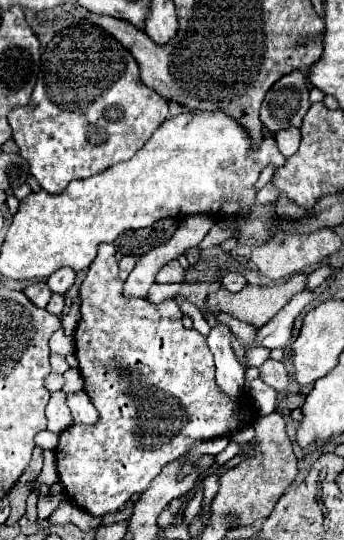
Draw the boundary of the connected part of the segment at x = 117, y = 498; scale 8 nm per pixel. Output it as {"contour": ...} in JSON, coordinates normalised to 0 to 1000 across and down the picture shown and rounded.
{"contour":[[[299,450],[288,454],[288,469],[276,476],[276,483],[265,487],[247,520],[235,524],[235,591],[230,602],[218,609],[218,661],[230,669],[230,687],[235,698],[247,706],[241,724],[259,731],[265,746],[276,750],[276,757],[288,761],[288,776],[270,787],[206,787],[195,791],[177,806],[172,806],[172,824],[166,824],[166,872],[172,872],[172,891],[183,894],[189,913],[201,917],[206,931],[218,931],[224,939],[247,943],[259,954],[270,957],[299,957],[317,946],[346,946],[392,913],[416,913],[439,891],[468,876],[474,861],[538,843],[555,828],[567,828],[584,817],[608,817],[608,813],[631,813],[631,809],[654,809],[672,802],[689,802],[724,787],[735,787],[741,772],[747,772],[747,754],[730,743],[730,735],[706,724],[689,735],[666,735],[642,724],[642,717],[625,706],[625,672],[619,672],[619,657],[602,643],[602,628],[596,620],[584,620],[567,609],[538,609],[526,602],[526,576],[515,569],[515,561],[503,554],[485,554],[462,565],[427,557],[427,554],[369,554],[358,546],[358,520],[346,517],[346,494],[334,483],[334,457],[323,450]]]}

